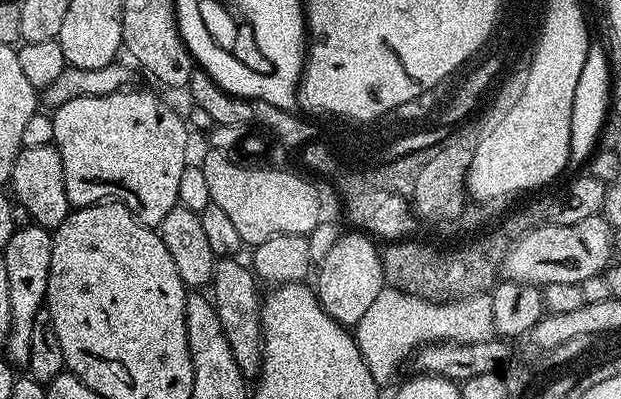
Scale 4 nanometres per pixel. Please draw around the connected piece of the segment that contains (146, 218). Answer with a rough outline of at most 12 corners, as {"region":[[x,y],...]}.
{"region":[[148,89],[55,106],[69,206],[159,227],[189,164]]}

